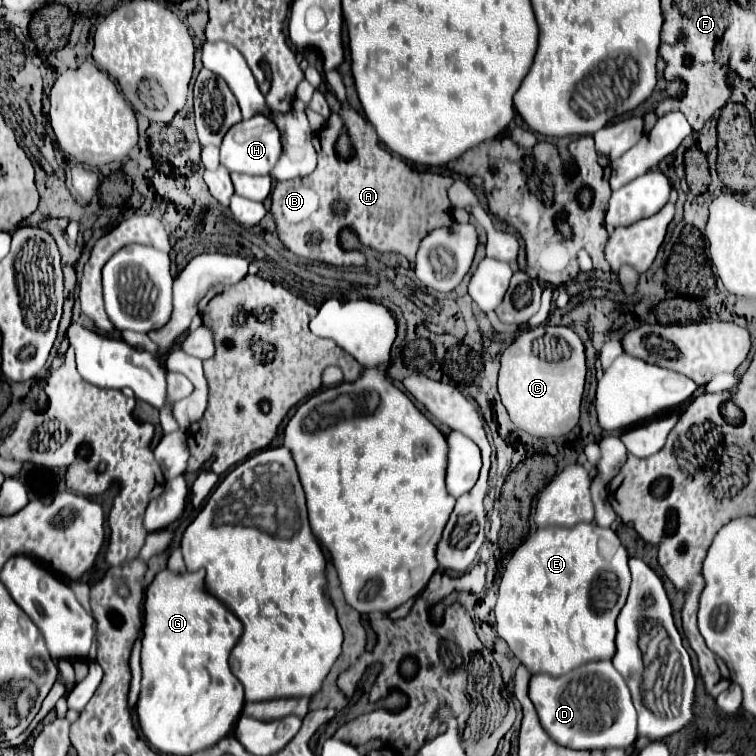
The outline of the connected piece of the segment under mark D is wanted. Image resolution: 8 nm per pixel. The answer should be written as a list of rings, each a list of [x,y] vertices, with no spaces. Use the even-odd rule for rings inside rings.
[[[609,659],[589,661],[561,677],[533,675],[529,697],[549,737],[569,749],[627,749],[637,739],[637,713],[621,673]]]

